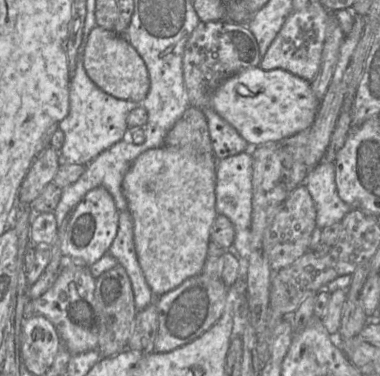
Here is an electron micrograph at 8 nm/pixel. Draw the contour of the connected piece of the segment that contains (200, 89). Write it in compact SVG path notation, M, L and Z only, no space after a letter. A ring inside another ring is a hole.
M229 20L200 21L188 38L183 54L183 78L191 106L211 107L215 90L228 78L250 67L259 66L262 57L257 41L246 24Z

